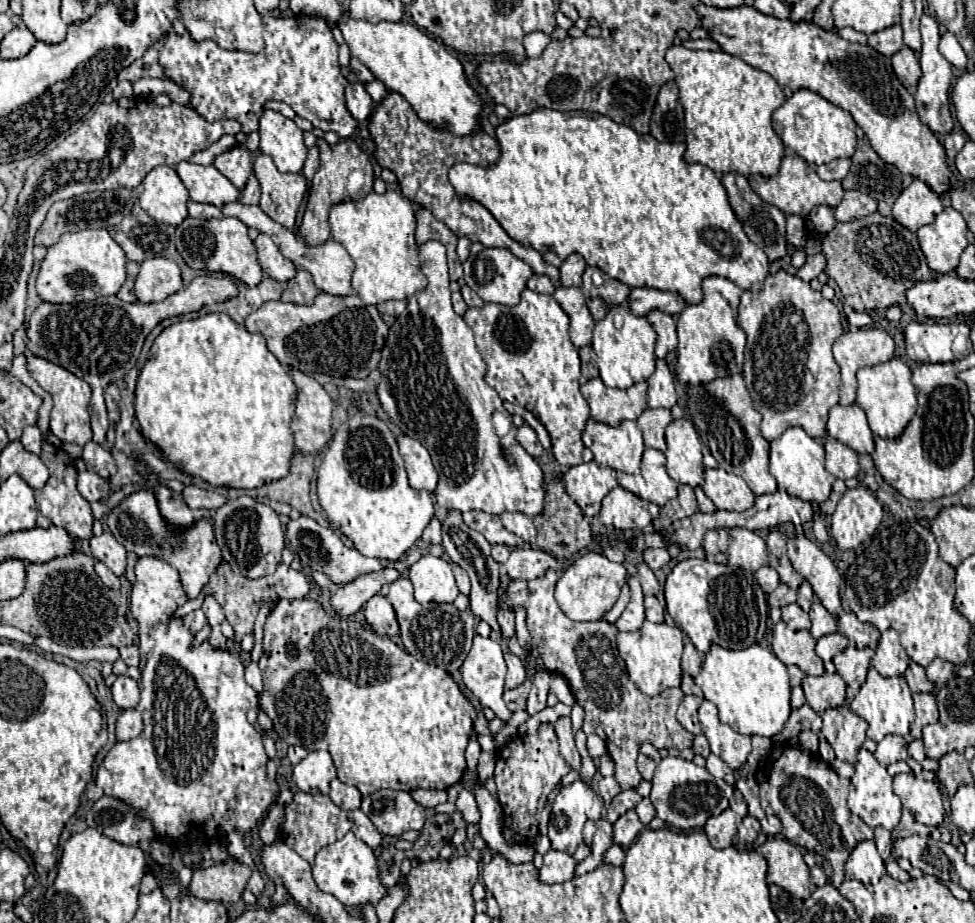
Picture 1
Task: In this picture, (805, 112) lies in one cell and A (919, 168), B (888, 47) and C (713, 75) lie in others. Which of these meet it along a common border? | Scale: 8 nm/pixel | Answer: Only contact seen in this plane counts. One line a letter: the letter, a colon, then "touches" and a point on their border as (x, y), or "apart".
A: touches (829, 101)
B: apart
C: touches (774, 127)

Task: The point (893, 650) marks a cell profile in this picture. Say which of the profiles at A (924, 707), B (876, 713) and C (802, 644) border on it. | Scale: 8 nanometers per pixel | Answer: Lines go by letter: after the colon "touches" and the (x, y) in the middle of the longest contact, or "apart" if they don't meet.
A: apart
B: touches (885, 676)
C: apart

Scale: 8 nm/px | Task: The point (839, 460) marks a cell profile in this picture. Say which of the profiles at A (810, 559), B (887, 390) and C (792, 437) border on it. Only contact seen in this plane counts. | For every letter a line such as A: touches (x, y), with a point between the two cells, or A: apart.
A: apart
B: apart
C: touches (824, 462)

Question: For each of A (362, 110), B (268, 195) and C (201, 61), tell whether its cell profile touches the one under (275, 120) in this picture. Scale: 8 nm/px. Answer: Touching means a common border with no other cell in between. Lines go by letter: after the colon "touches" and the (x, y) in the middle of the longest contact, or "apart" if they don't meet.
A: apart
B: touches (276, 165)
C: touches (258, 120)

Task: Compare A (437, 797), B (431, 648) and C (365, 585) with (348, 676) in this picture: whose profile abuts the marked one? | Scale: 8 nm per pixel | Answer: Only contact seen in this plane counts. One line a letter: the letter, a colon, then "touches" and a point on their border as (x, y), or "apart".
A: touches (428, 788)
B: touches (426, 662)
C: touches (341, 617)

